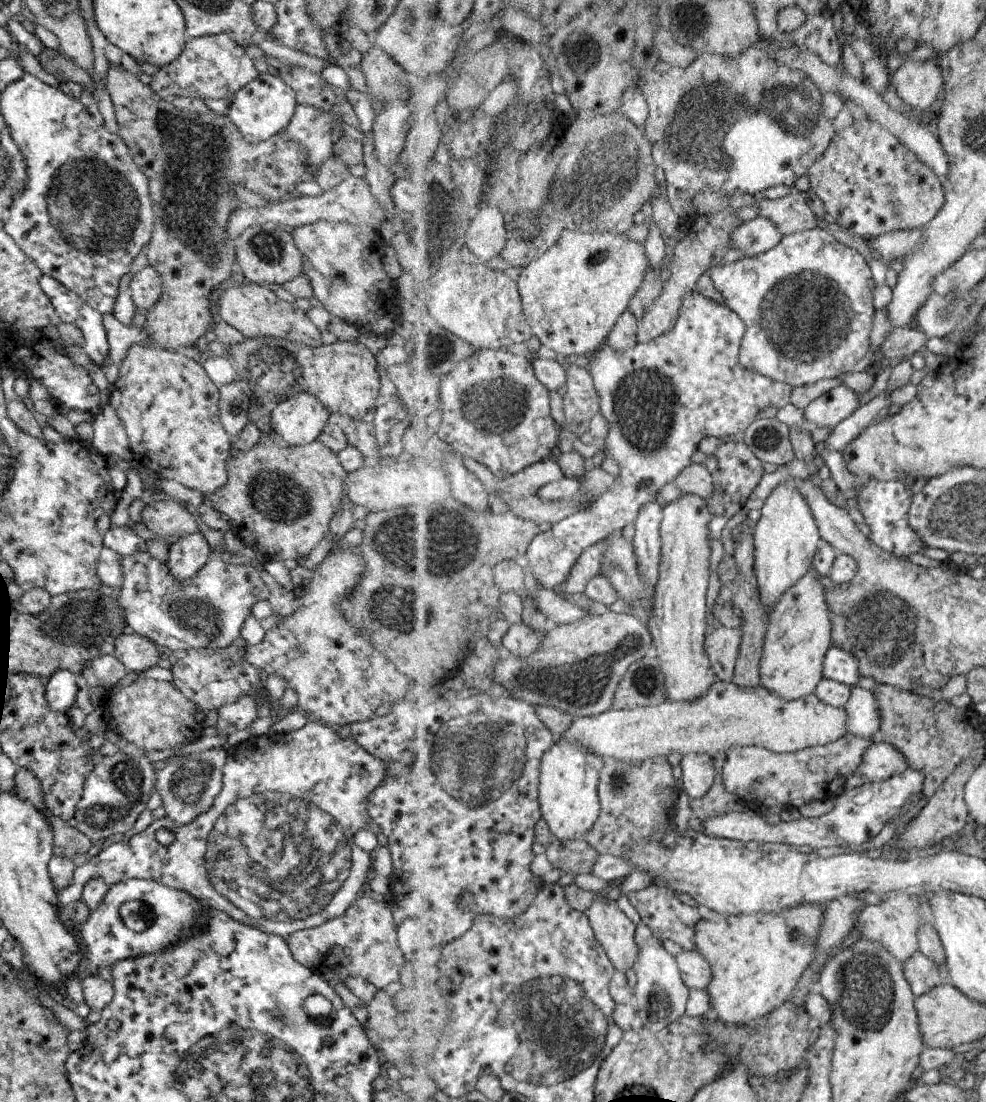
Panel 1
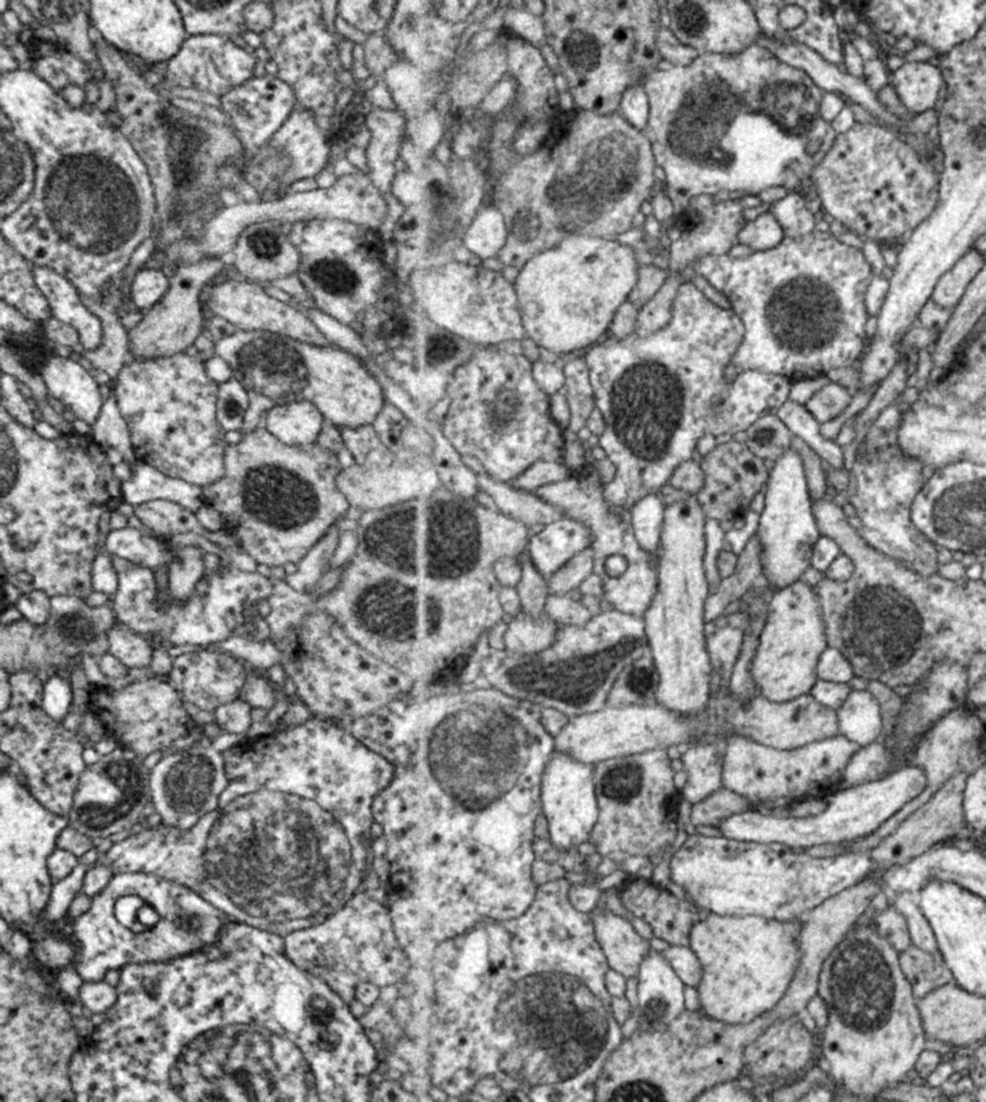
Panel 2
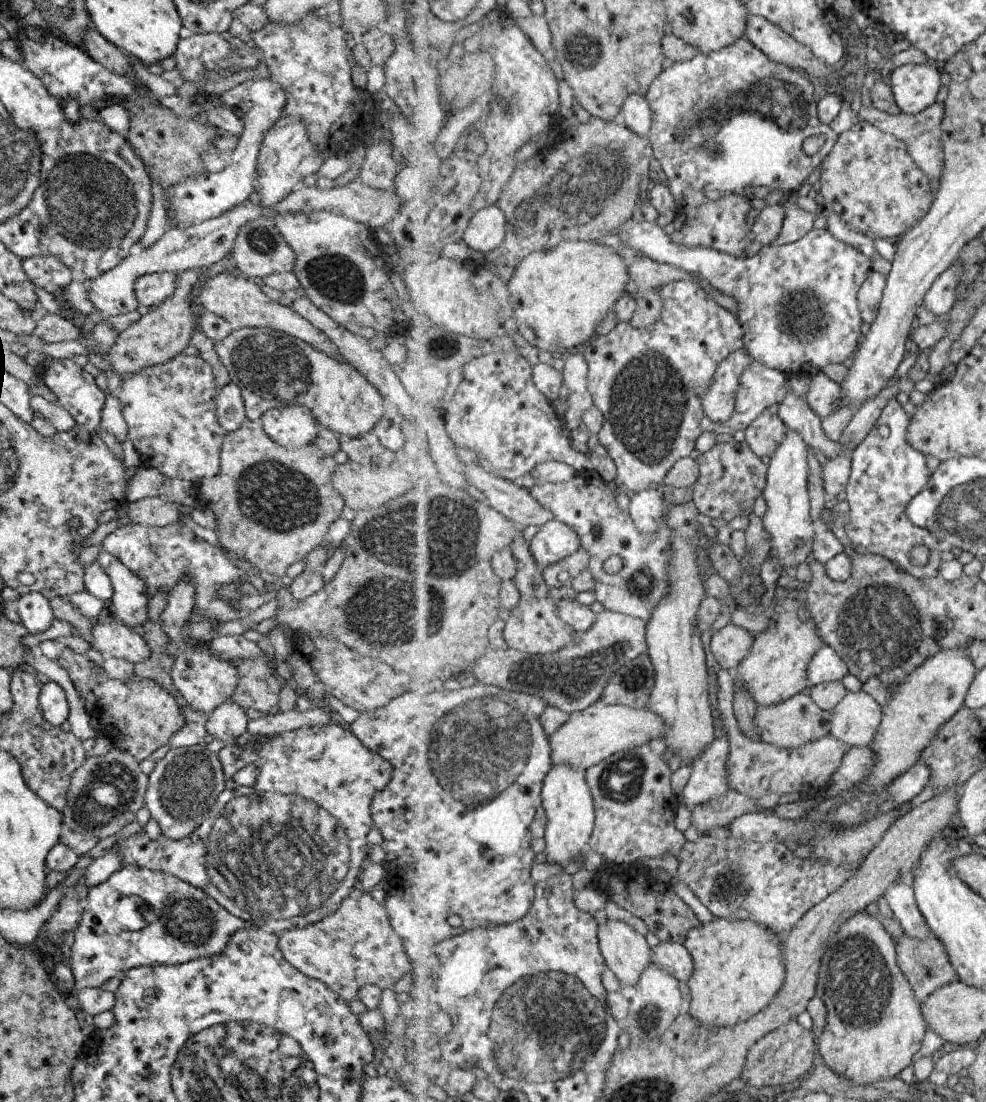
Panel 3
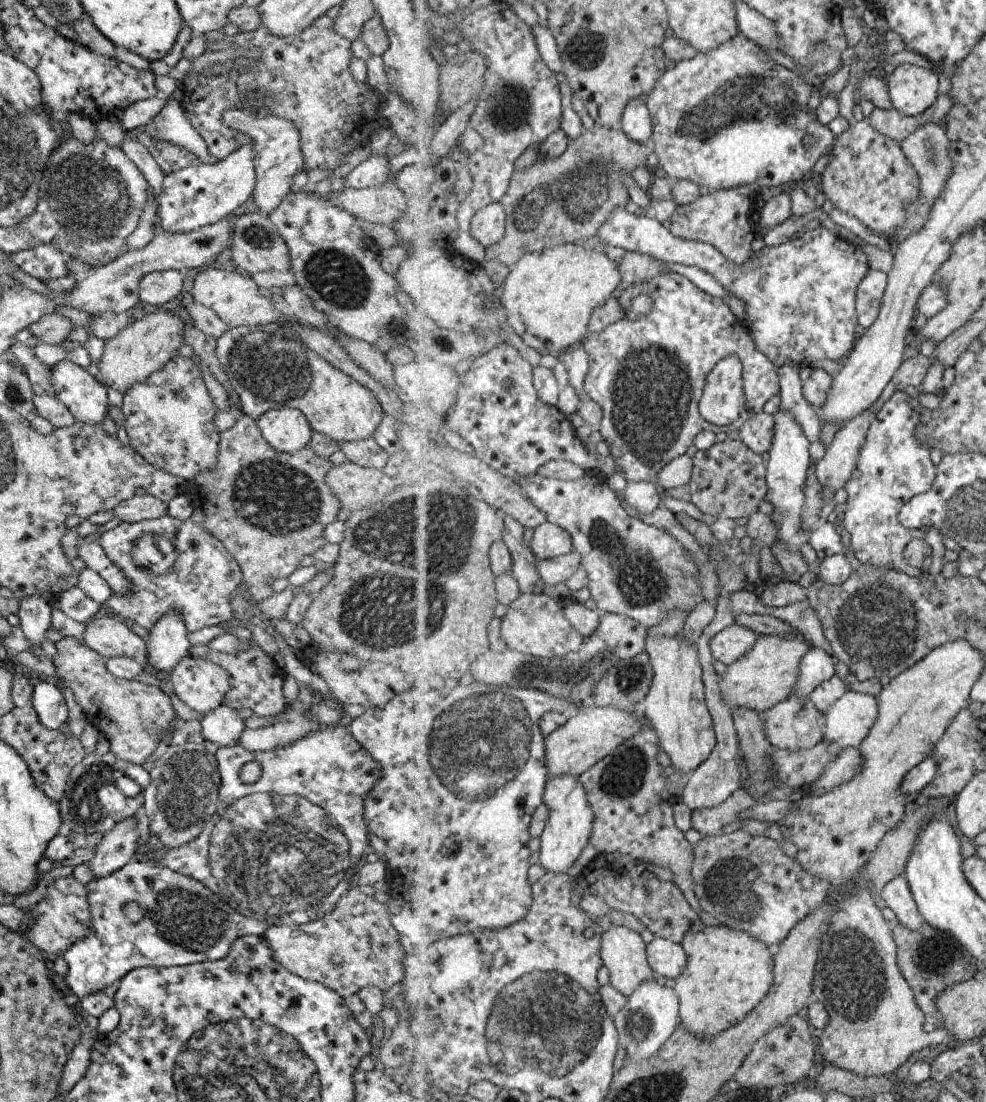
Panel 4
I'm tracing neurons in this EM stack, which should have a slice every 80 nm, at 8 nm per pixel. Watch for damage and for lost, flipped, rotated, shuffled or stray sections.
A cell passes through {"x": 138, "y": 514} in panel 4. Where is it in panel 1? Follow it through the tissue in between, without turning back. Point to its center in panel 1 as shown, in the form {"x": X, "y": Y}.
{"x": 168, "y": 519}

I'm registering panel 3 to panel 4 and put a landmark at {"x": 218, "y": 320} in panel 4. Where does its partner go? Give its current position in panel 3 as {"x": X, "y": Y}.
{"x": 218, "y": 320}

